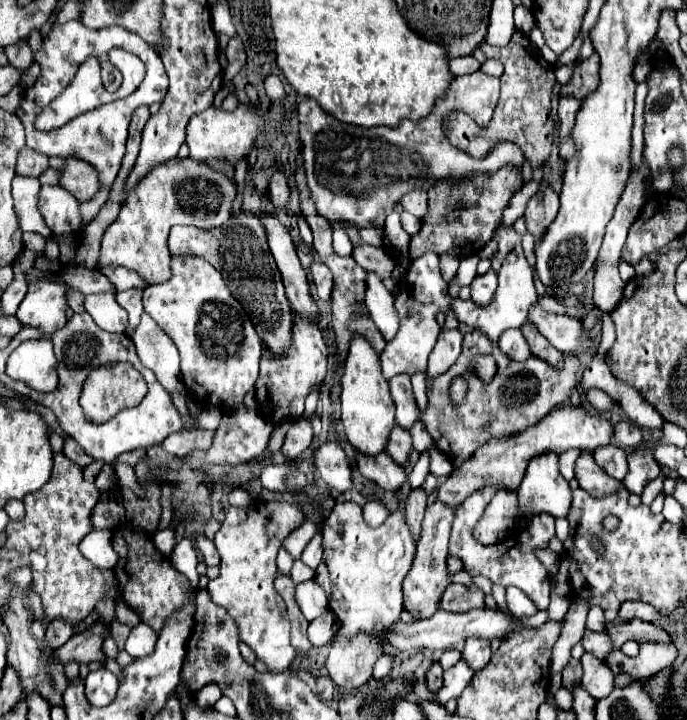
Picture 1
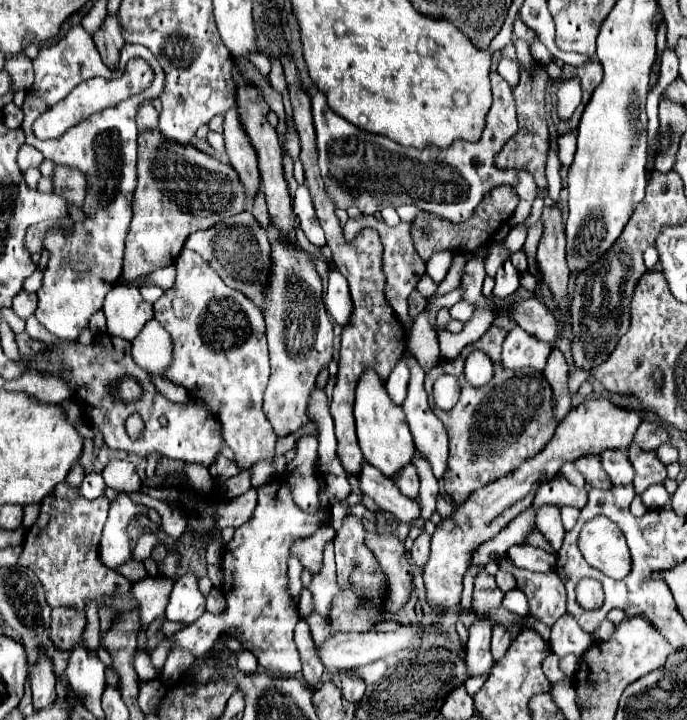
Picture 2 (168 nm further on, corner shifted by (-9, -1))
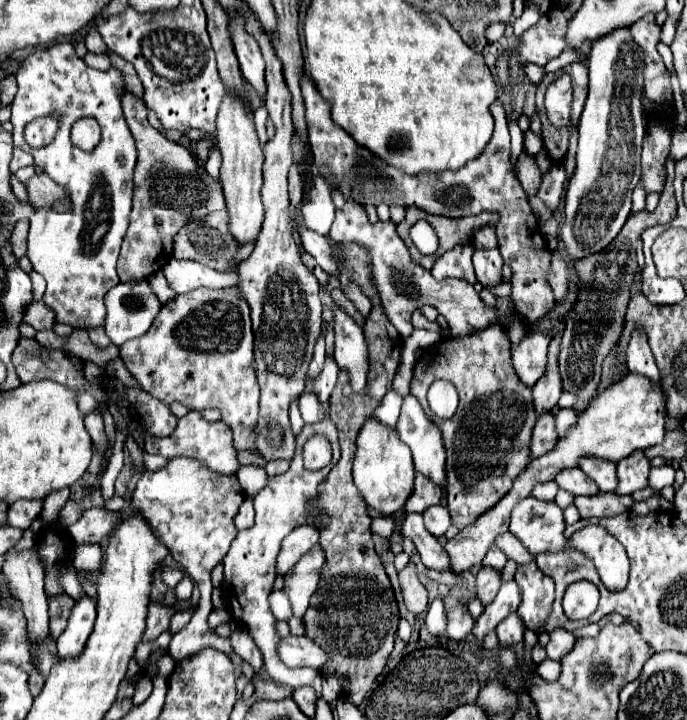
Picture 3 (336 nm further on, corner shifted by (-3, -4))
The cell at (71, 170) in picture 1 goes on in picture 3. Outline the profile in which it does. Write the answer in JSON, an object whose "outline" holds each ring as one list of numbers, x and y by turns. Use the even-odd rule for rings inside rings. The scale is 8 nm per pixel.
{"outline":[[36,174,30,180,26,180,26,192,28,192,28,204,32,208,50,208,52,202,68,198,68,192,60,188,56,182,50,180,48,174]]}

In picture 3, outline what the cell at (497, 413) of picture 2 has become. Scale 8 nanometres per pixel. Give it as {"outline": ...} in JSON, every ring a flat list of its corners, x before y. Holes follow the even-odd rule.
{"outline":[[490,324,488,328,462,338,442,338,422,352,420,360,416,360,410,392,424,406,424,412,428,386,438,378,450,380,460,396,454,418,440,420,432,414,426,416,442,430,448,452,448,510,452,524,462,530,496,506,512,488,514,478,530,462,528,448,536,414,532,412,532,390,520,384,512,368,510,344,500,324]]}

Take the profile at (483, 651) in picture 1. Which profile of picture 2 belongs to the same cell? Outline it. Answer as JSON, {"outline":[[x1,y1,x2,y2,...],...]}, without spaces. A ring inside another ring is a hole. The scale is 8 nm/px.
{"outline":[[496,625,496,627,492,629,490,651,492,651,494,661,500,661,500,659,504,657,504,653,506,653,506,649,508,649,510,641,512,641,512,639,510,639,510,633,508,633,508,629,506,629,504,625]]}

